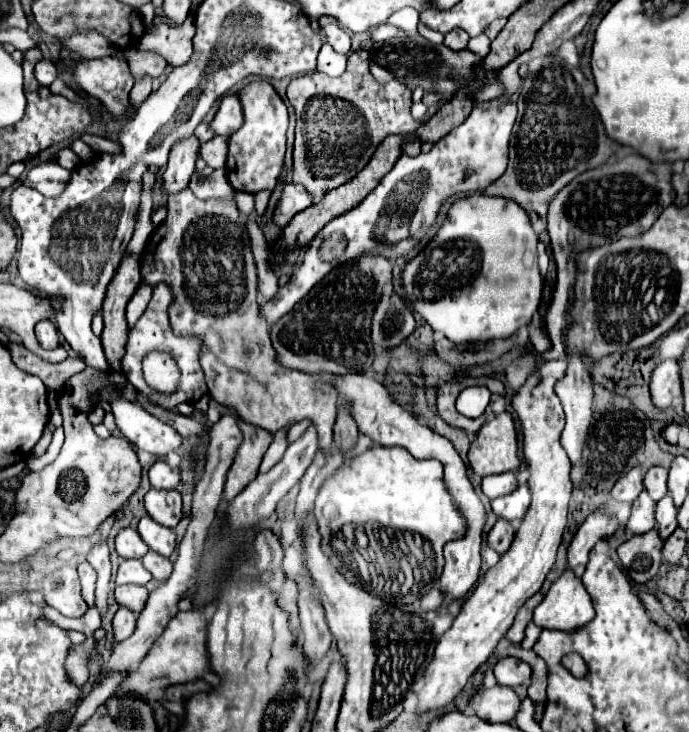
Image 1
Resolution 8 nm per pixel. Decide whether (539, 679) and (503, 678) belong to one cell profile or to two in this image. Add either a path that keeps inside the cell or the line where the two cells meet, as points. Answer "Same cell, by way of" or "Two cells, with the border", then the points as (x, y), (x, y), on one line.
Two cells, with the border (493, 668), (503, 658), (513, 657), (518, 658), (518, 660), (524, 660), (532, 668), (529, 685)

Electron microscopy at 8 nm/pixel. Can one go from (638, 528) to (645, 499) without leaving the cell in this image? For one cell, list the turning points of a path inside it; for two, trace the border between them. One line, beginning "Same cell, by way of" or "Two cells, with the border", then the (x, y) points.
Same cell, by way of (641, 514)

